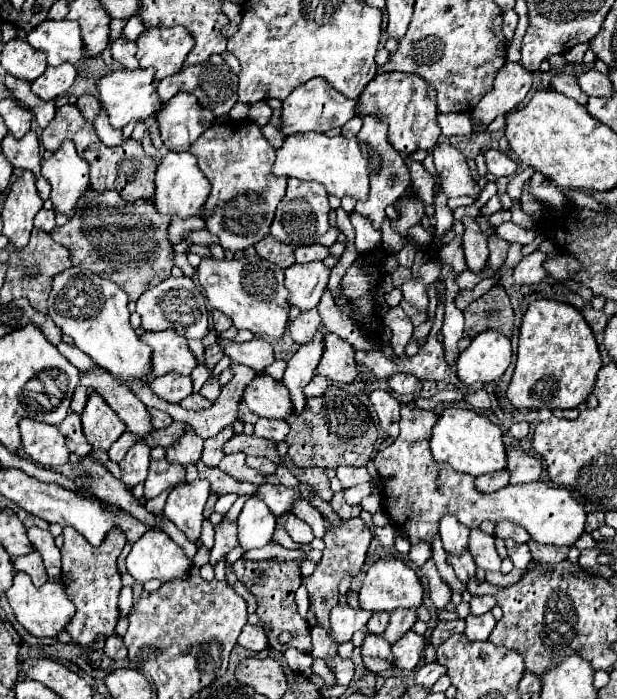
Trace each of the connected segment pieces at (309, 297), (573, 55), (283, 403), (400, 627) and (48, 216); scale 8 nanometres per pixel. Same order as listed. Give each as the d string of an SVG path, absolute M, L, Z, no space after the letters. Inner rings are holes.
M313 261L305 265L291 265L285 269L285 287L291 293L291 305L301 311L315 309L327 287L331 269L323 261Z
M581 43L564 53L564 58L569 63L580 63L583 60L585 52L590 48L589 43Z
M269 375L255 377L243 393L243 401L253 413L269 419L287 419L293 415L293 403L283 383L273 381Z
M403 607L393 609L391 611L391 621L389 621L383 637L389 643L395 643L403 633L411 631L415 621L417 621L417 607L413 607L413 609L403 609Z
M41 209L35 215L35 227L43 229L43 231L51 231L55 227L55 211L53 209Z

